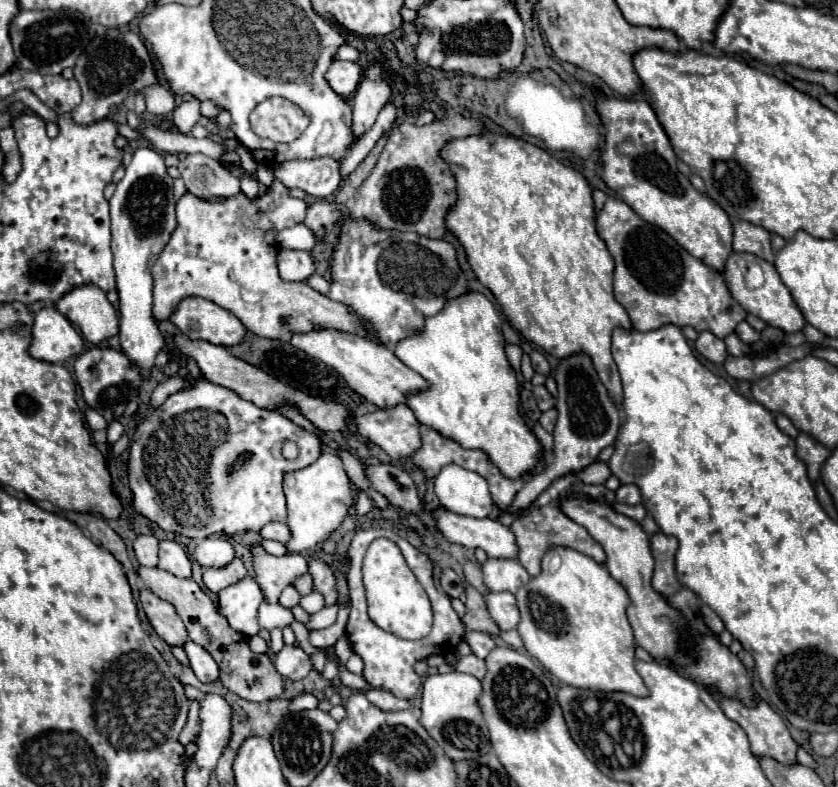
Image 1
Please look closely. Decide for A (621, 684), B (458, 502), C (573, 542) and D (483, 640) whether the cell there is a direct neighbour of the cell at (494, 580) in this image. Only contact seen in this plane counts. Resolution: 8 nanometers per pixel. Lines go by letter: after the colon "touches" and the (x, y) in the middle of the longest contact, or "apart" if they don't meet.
A: touches (523, 585)
B: apart
C: touches (524, 567)
D: apart

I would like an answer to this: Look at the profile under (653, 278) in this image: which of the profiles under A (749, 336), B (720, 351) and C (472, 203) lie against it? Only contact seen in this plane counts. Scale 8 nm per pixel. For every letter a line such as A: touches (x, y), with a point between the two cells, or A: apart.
A: touches (738, 324)
B: touches (712, 333)
C: touches (612, 272)

